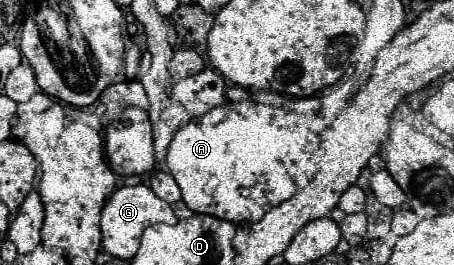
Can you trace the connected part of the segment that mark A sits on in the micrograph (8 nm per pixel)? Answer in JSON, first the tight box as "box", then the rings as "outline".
{"box":[168,100,320,224],"outline":[[[250,100],[222,102],[208,110],[208,114],[192,116],[192,120],[176,132],[168,150],[168,168],[182,190],[184,204],[192,212],[210,212],[212,216],[242,224],[258,222],[268,210],[292,198],[318,170],[312,156],[320,148],[320,138],[310,132],[308,126],[300,126],[300,122],[300,114],[292,110]]]}

